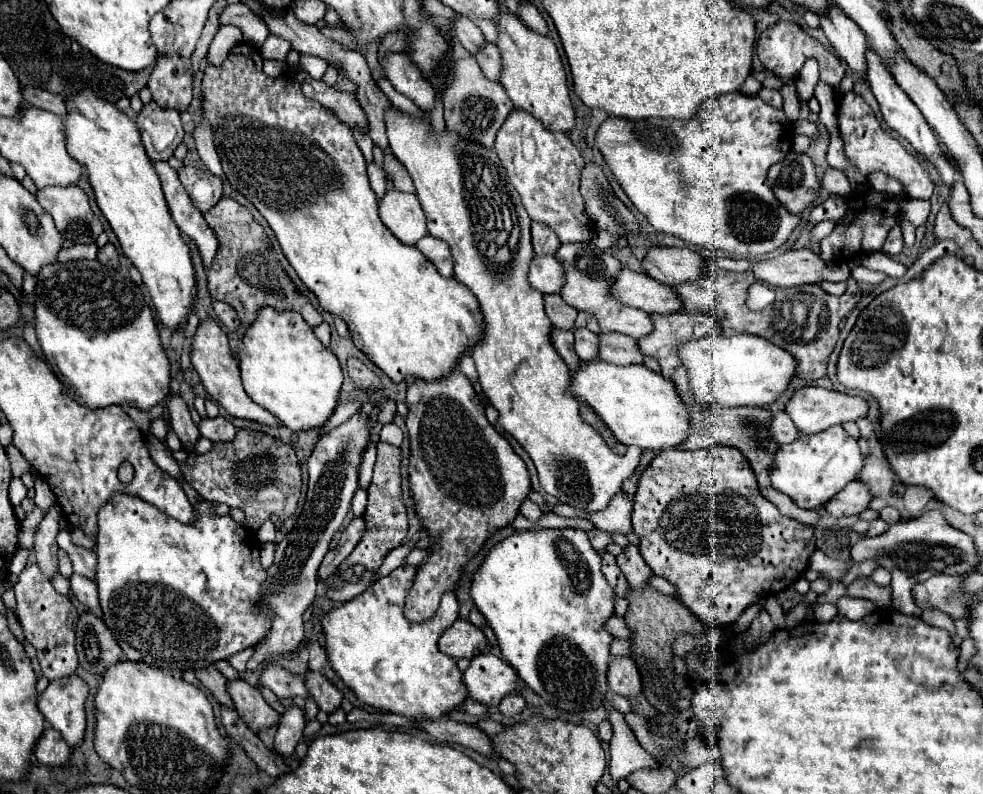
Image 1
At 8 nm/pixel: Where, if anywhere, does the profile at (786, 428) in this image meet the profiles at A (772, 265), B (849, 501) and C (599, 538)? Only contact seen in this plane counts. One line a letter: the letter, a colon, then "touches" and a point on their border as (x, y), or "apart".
A: apart
B: apart
C: apart

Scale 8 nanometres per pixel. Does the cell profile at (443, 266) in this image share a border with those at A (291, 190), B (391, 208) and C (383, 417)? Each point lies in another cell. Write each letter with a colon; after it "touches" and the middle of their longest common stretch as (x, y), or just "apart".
A: touches (432, 262)
B: touches (419, 238)
C: apart

